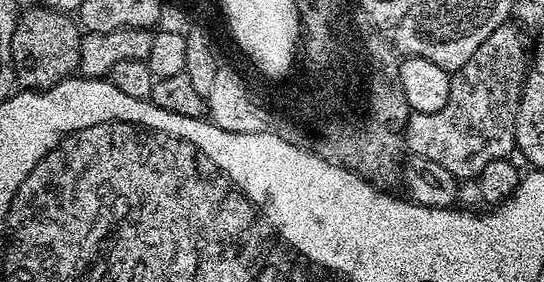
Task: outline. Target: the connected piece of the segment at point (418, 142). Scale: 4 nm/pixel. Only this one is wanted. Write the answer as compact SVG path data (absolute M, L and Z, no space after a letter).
M508 21L495 28L495 32L491 32L491 36L487 36L487 40L475 48L475 56L471 56L471 60L467 60L467 64L463 64L463 68L456 70L450 77L451 92L447 92L447 104L443 104L439 112L410 113L409 119L405 121L403 146L412 157L435 160L435 164L447 168L447 172L451 172L454 178L473 180L491 160L509 158L514 153L515 120L527 69L527 46L525 50L521 34L513 25L512 21Z

